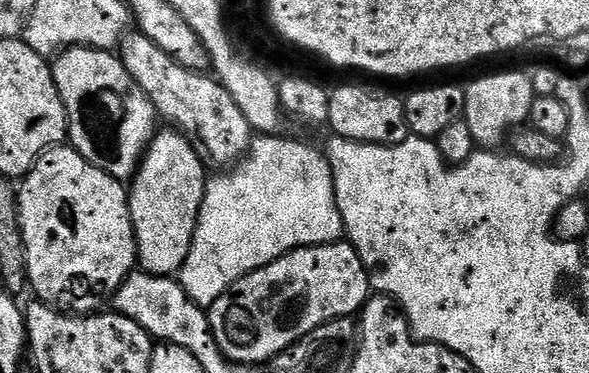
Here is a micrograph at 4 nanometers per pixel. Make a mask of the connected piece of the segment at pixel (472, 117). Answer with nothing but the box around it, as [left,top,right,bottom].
[465,72,535,150]

